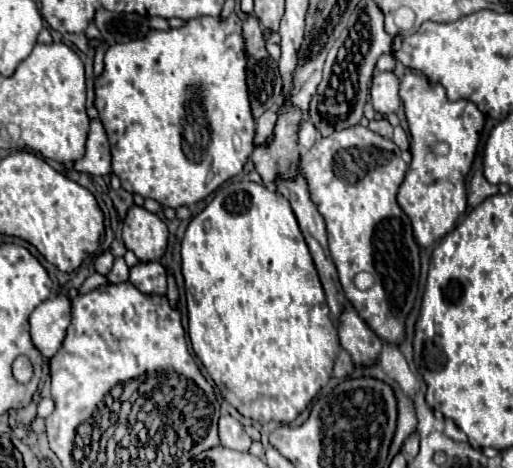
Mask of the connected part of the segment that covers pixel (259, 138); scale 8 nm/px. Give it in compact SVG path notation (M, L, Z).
M277 107L265 111L259 119L257 119L257 129L255 129L255 147L263 147L265 143L269 143L269 139L273 139L273 127L277 123Z

